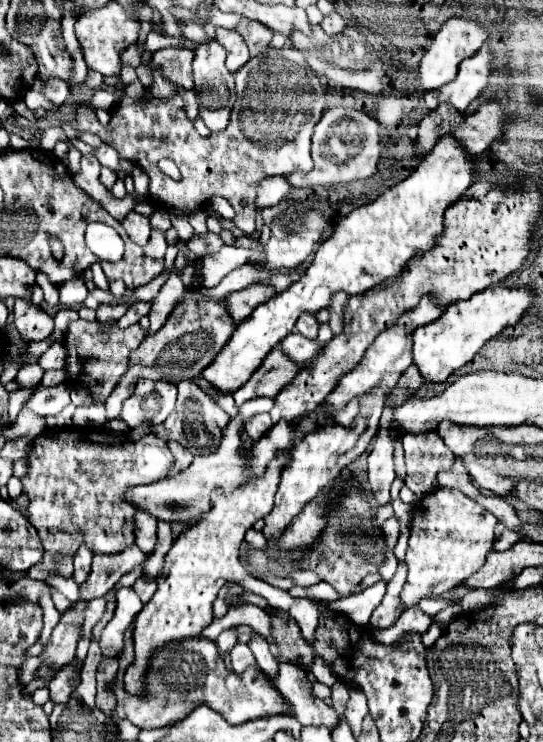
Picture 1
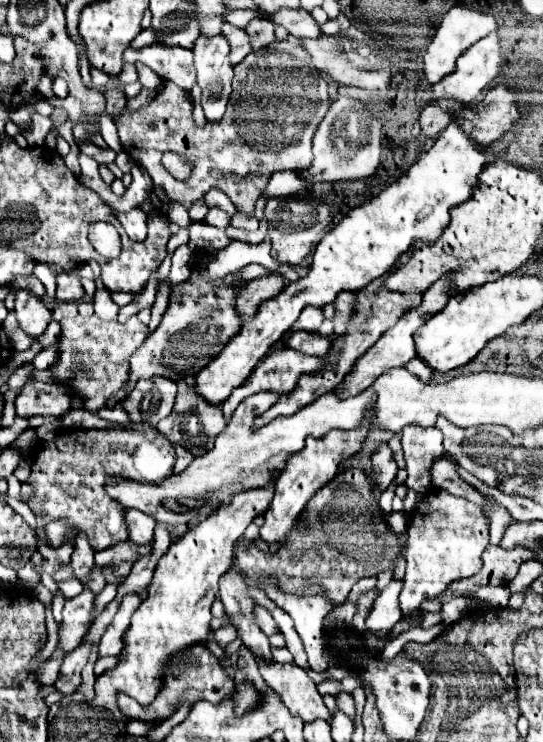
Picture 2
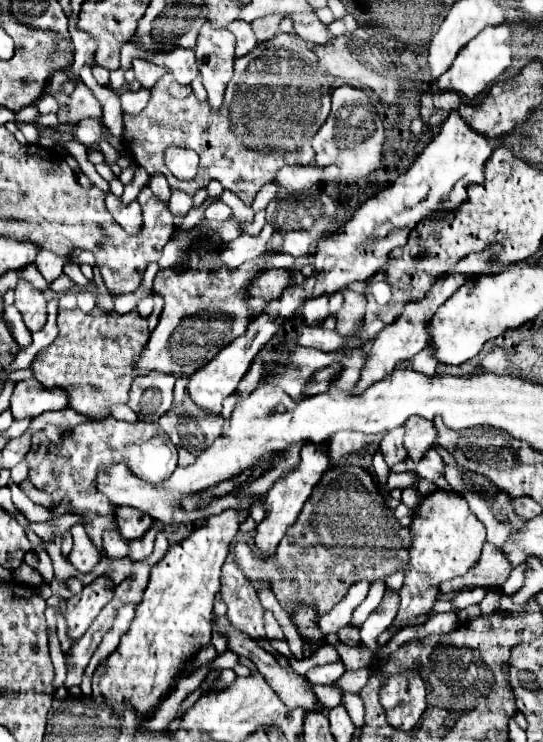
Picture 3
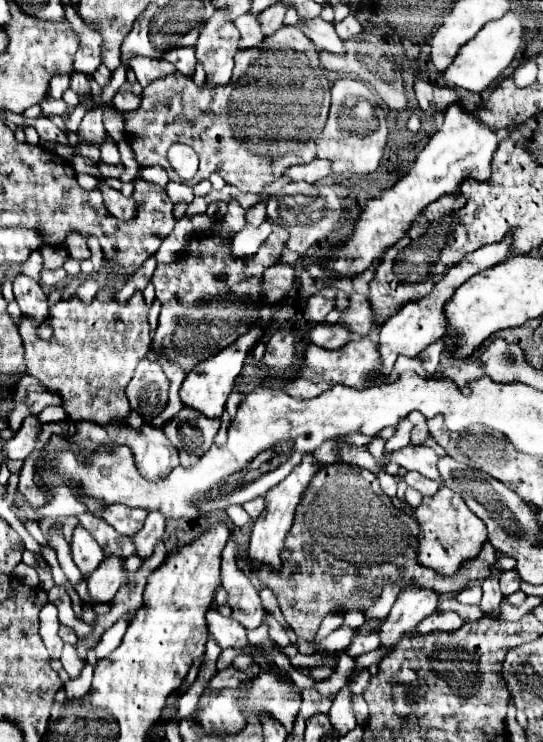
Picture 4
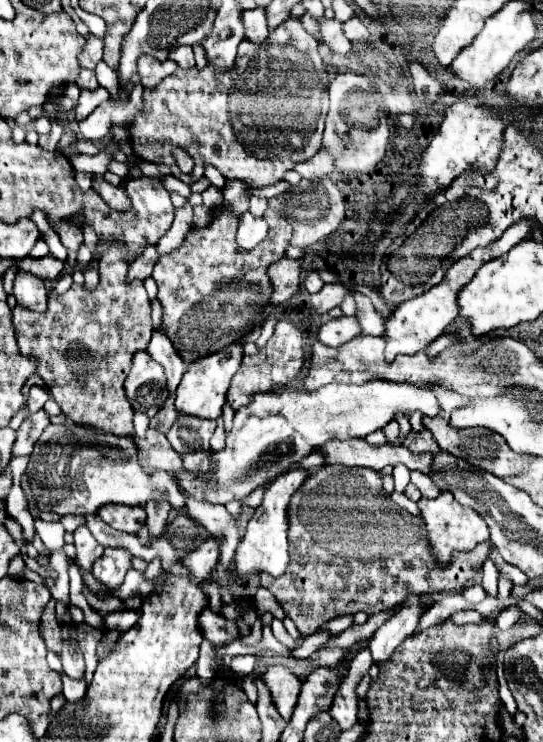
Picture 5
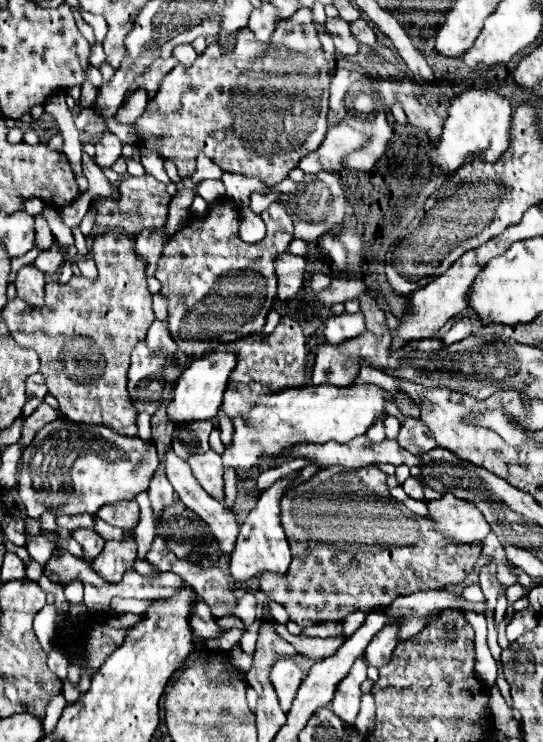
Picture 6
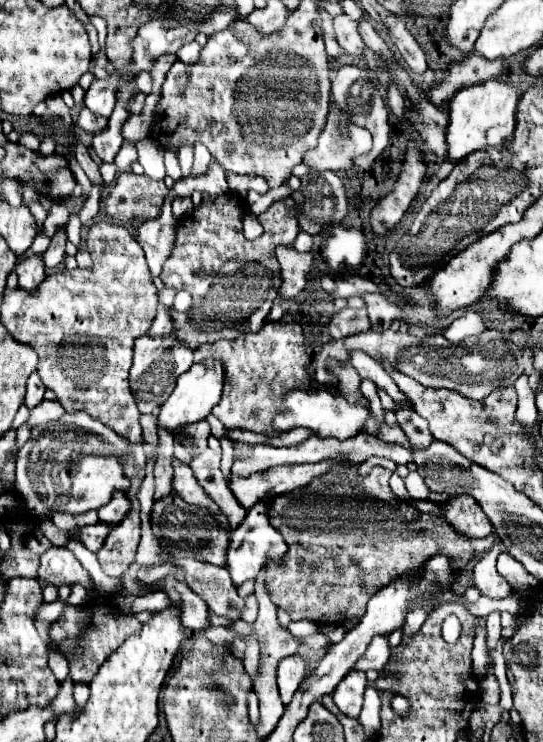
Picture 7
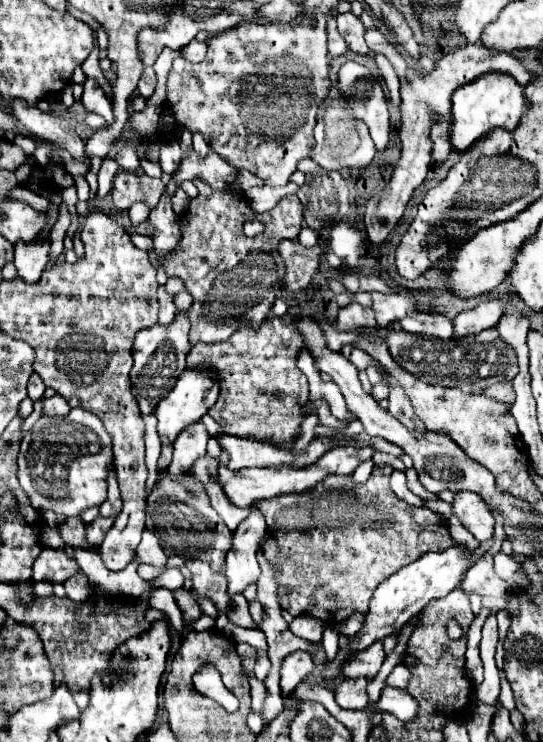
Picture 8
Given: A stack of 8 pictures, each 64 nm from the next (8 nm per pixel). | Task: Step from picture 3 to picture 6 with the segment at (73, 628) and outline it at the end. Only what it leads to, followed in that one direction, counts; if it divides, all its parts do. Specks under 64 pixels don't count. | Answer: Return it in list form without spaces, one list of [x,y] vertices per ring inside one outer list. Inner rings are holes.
[[[126,532],[122,540],[108,540],[104,550],[94,558],[92,568],[106,582],[120,582],[122,574],[132,568],[136,560],[136,536],[134,532]]]

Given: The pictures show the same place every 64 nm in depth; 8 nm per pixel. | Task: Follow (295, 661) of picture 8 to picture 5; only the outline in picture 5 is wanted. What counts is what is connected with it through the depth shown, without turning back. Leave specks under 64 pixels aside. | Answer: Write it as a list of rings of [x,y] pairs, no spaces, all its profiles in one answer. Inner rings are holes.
[[[272,666],[268,668],[262,678],[266,680],[274,704],[278,708],[278,712],[282,714],[284,720],[290,720],[290,712],[298,700],[298,692],[300,692],[300,680],[296,674],[292,674],[286,666]]]

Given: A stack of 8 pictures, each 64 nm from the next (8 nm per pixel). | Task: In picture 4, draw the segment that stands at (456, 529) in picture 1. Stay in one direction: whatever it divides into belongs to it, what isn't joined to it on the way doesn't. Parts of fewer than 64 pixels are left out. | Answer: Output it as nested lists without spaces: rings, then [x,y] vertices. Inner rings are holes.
[[[442,486],[434,496],[422,498],[420,508],[414,512],[420,534],[418,534],[418,562],[424,566],[430,566],[442,574],[454,574],[456,568],[468,560],[474,558],[482,544],[488,538],[484,522],[464,504],[462,496],[458,496],[454,490]],[[406,586],[398,594],[390,614],[386,616],[382,628],[378,630],[382,646],[394,650],[394,646],[404,638],[410,636],[416,624],[420,624],[426,616],[436,610],[436,594],[432,590]]]

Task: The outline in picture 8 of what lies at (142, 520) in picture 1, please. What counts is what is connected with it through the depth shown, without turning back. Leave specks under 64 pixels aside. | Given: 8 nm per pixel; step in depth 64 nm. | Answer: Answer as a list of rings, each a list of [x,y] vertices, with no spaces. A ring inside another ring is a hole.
[[[108,470],[108,500],[100,504],[100,516],[110,516],[114,518],[120,508],[122,508],[122,500],[120,500],[120,492],[118,492],[118,484],[116,484],[116,470]]]

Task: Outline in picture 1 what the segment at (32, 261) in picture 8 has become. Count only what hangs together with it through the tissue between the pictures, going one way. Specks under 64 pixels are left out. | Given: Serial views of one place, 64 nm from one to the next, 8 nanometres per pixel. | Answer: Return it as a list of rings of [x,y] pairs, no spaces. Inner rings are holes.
[[[16,298],[14,304],[14,324],[26,342],[46,340],[54,330],[52,316],[40,306],[34,306],[30,300],[22,298]]]

